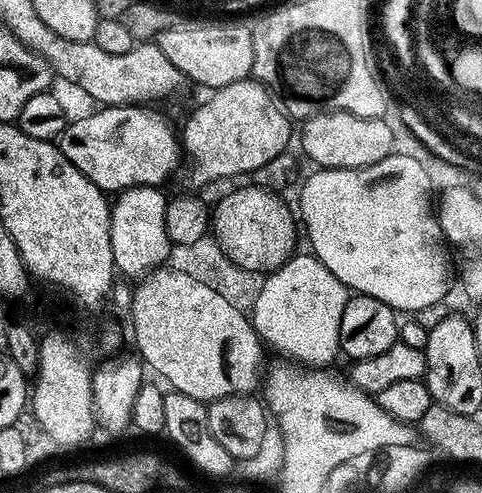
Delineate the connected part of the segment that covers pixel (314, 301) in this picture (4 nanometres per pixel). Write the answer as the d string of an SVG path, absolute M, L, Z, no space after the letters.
M294 254L282 267L268 273L261 281L259 298L251 301L251 323L257 335L266 345L269 344L277 352L282 352L282 357L293 362L300 362L314 369L329 366L333 359L338 359L341 347L339 346L339 322L343 322L343 310L347 306L351 292L345 287L323 262L312 254L300 256Z

